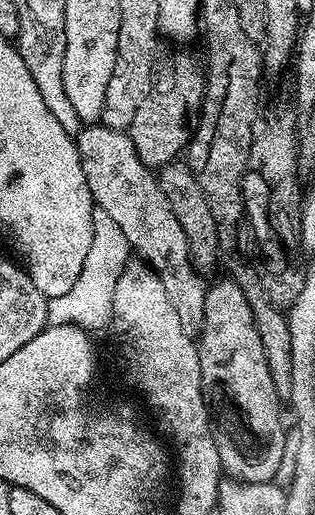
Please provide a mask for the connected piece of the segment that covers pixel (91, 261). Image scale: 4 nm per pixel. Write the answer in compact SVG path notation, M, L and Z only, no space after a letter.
M96 208L93 215L93 247L89 247L89 255L86 256L81 273L77 275L77 281L69 293L48 300L48 326L75 325L79 329L88 331L103 328L106 330L111 323L111 308L117 279L132 257L131 244L125 239L121 227L117 227L116 221L105 215L105 211Z

